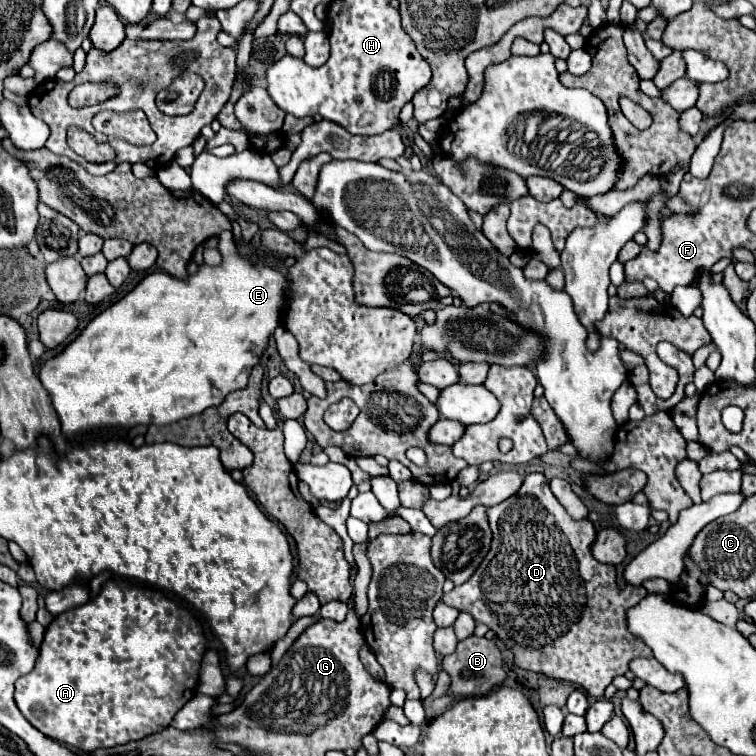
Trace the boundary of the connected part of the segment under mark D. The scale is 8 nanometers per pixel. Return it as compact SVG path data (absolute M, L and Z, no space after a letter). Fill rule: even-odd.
M529 473L529 475L525 475L523 485L519 487L519 491L513 497L509 497L507 501L503 501L503 503L499 503L495 507L489 507L487 509L487 517L489 517L489 527L491 527L491 533L493 533L493 541L491 541L491 549L489 549L487 557L483 559L483 563L477 567L477 571L471 575L471 579L465 585L459 585L453 591L443 595L443 603L451 605L451 607L455 607L459 611L467 611L477 623L485 623L505 643L505 647L513 651L513 655L515 655L513 661L515 661L517 667L527 669L527 671L535 671L535 673L543 673L543 675L553 677L553 679L579 683L591 697L593 695L603 697L603 691L611 683L611 679L615 675L625 675L627 673L627 665L629 665L631 659L635 659L635 657L647 657L647 659L653 657L651 649L647 649L647 645L643 641L639 641L637 637L627 633L627 625L625 625L627 609L637 605L647 595L647 591L643 587L633 587L633 585L625 585L625 591L619 589L619 585L617 585L617 571L611 565L603 565L603 563L599 563L599 561L595 561L591 557L589 545L591 545L591 541L595 541L595 527L587 519L575 521L575 519L571 519L567 515L567 511L561 507L561 503L551 493L549 481L545 479L543 473Z

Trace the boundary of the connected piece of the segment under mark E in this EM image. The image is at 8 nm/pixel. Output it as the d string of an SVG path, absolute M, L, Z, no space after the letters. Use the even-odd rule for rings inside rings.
M231 231L219 235L219 251L223 255L219 267L201 265L187 281L179 281L163 271L147 275L121 301L99 313L63 353L41 365L39 381L51 397L65 437L97 427L175 423L199 415L207 407L221 405L227 393L247 385L253 365L259 363L271 333L281 323L287 281L277 269L253 265L239 257Z

